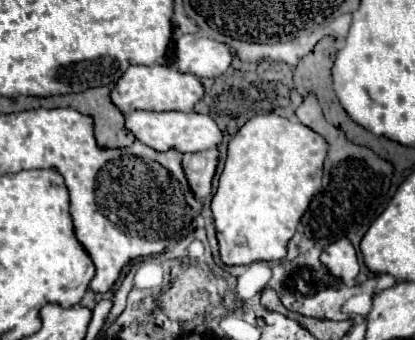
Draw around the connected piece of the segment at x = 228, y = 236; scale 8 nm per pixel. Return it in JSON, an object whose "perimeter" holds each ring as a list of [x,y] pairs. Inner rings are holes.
{"perimeter":[[[276,114],[254,116],[240,126],[228,142],[224,170],[210,206],[220,244],[220,260],[224,264],[252,264],[258,260],[278,262],[286,256],[286,244],[294,236],[302,214],[320,188],[326,150],[328,144],[320,134],[306,128],[302,122],[290,122]]]}

